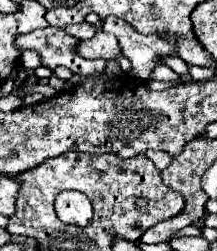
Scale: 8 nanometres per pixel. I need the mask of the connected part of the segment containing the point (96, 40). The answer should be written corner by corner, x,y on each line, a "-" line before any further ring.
98,31
88,41
80,41
76,45
76,53
80,53
86,59
106,59
106,61
108,59
116,59
122,65
124,73
128,73
128,69
130,69
128,59
120,55
120,47
118,47
116,37
114,35
108,35
104,31

